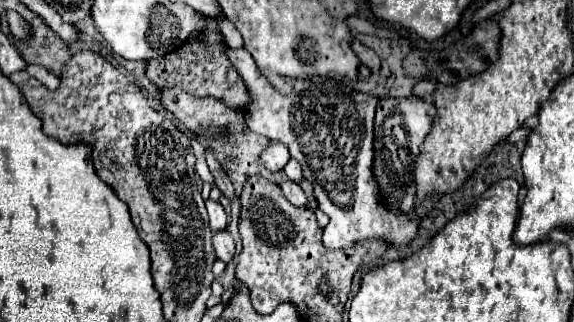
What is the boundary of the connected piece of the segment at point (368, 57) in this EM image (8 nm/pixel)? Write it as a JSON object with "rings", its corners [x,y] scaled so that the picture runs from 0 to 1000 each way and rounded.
{"rings":[[[622,121],[611,127],[611,152],[615,152],[618,171],[625,177],[625,196],[629,196],[629,202],[643,208],[650,227],[660,227],[660,214],[664,214],[664,183],[657,177],[657,165],[653,165],[650,152],[636,146],[636,140],[632,140],[629,127],[622,127]]]}

